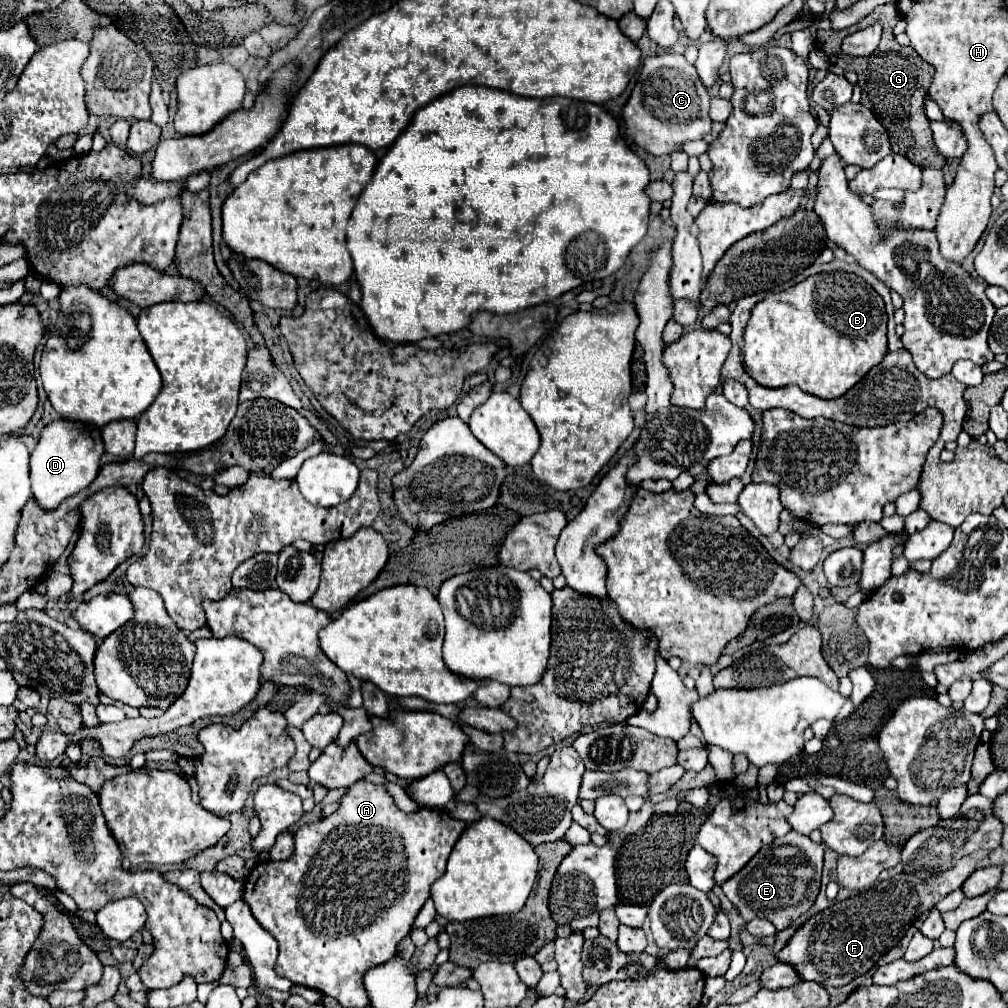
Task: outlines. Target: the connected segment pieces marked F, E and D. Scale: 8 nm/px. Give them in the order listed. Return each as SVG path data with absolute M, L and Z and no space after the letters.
M983 850L983 854L969 854L953 868L927 880L921 880L917 874L899 874L879 882L867 892L851 896L843 902L835 902L795 930L787 946L777 952L777 960L791 962L803 980L819 982L827 990L845 986L851 980L867 974L879 962L879 958L899 942L901 932L905 934L913 926L917 916L929 912L941 898L961 888L963 882L975 872L977 864L987 856L987 850Z
M791 830L783 838L775 838L769 846L763 846L755 858L721 888L747 922L753 918L767 918L777 930L783 930L815 902L821 886L823 850L823 844Z
M65 418L47 424L35 450L31 452L31 488L37 504L43 510L55 510L65 498L87 488L99 472L103 452L105 446L101 428L83 422L71 422Z

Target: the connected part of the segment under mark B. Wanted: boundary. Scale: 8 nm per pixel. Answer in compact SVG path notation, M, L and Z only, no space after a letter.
M839 270L839 272L827 272L827 274L815 274L809 276L807 280L799 282L797 286L791 286L779 294L769 294L767 298L763 298L751 312L751 318L747 322L745 334L743 334L743 364L745 364L745 372L761 386L765 388L783 388L789 384L799 386L803 392L807 394L815 394L817 398L839 398L843 396L847 390L851 390L851 386L855 386L871 368L879 366L879 362L883 360L883 356L887 354L887 314L885 314L885 302L883 298L875 292L875 286L883 286L879 280L875 280L875 276L871 276L867 270L859 270L859 272L847 272L847 270Z

